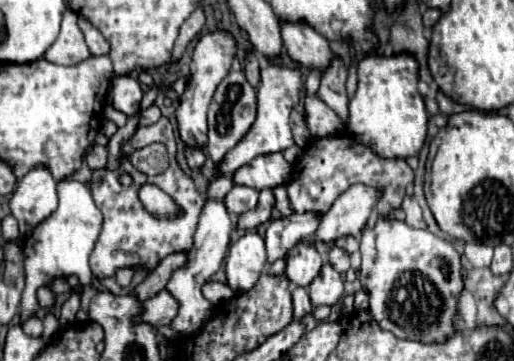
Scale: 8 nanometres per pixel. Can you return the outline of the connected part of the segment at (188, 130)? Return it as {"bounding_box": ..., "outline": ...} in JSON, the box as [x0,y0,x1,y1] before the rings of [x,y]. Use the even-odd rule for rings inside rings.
{"bounding_box":[177,30,237,146],"outline":[[[215,30],[209,34],[203,34],[195,46],[193,60],[191,60],[191,82],[185,94],[181,96],[181,104],[177,108],[177,122],[179,122],[179,132],[181,140],[187,146],[205,146],[207,144],[207,108],[213,98],[215,88],[219,86],[219,80],[227,76],[231,70],[231,62],[237,54],[237,42],[227,30]]]}

